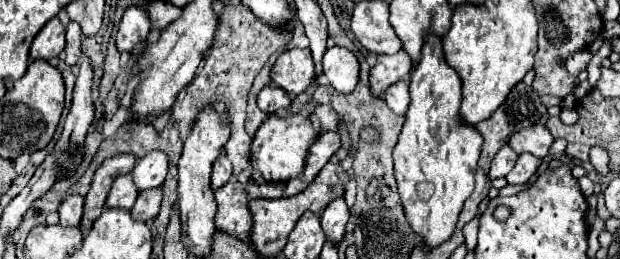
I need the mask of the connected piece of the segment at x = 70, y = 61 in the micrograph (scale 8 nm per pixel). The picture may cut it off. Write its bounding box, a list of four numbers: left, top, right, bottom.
[64,23,80,65]

